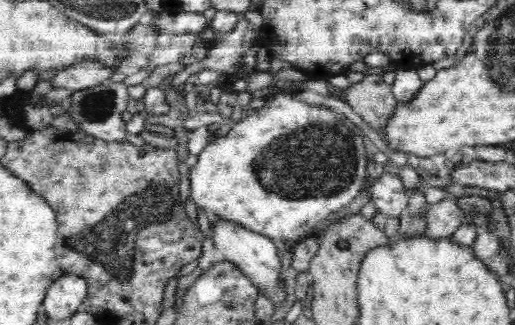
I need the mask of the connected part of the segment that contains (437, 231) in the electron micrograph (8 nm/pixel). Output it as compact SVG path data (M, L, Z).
M446 198L431 205L425 214L427 230L424 236L441 240L449 238L465 221L463 209L458 205L457 199Z

